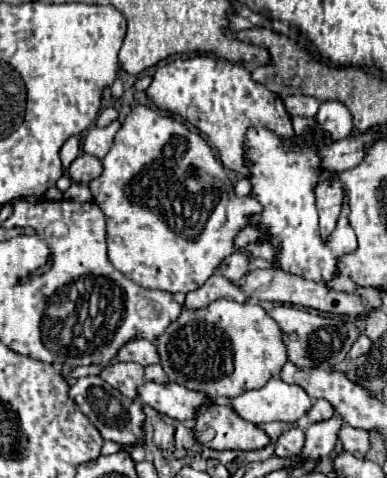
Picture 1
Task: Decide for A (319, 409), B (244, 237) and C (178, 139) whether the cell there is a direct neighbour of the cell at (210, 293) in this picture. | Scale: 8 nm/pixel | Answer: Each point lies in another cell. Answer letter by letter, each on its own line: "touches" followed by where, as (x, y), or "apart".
A: apart
B: apart
C: touches (203, 284)

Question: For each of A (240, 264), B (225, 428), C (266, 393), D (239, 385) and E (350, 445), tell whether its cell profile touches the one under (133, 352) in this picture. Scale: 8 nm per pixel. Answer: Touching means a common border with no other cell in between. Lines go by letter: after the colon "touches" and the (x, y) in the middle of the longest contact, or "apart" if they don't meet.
A: apart
B: apart
C: apart
D: touches (156, 352)
E: apart

